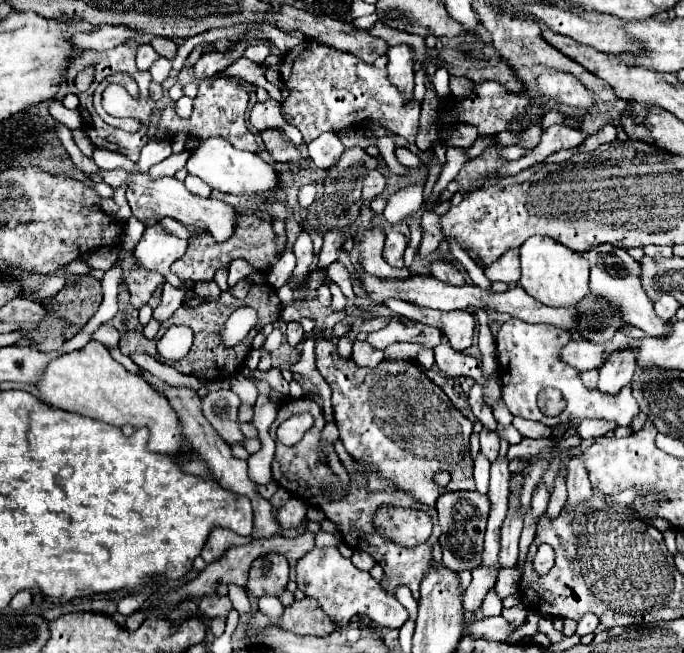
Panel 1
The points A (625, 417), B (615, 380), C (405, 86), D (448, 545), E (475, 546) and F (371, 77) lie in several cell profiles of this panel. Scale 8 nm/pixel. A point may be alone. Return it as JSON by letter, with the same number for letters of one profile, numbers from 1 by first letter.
{"A":1,"B":2,"C":3,"D":4,"E":4,"F":5}

